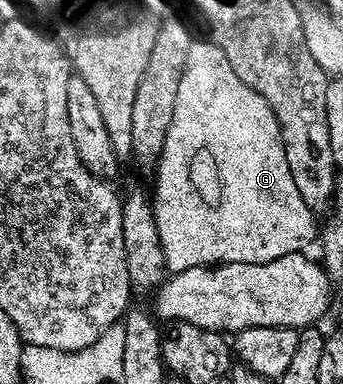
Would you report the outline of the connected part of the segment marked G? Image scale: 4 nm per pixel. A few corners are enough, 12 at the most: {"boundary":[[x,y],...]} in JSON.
{"boundary":[[192,41],[153,205],[172,275],[317,238],[273,108]]}

